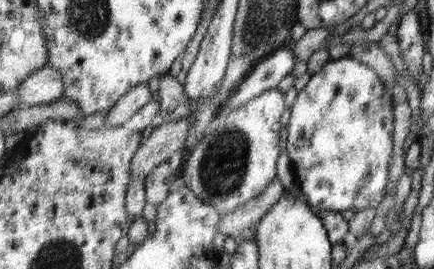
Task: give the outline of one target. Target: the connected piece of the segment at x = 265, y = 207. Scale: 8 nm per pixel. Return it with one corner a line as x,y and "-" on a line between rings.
276,179
273,183
270,183
268,190
264,194
252,199
248,203
244,203
235,211
226,214
225,221
223,219
220,227
220,239
225,237
234,238
238,231
255,228
271,211
272,206
279,203
286,191
282,181

